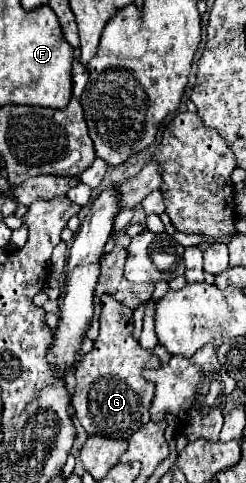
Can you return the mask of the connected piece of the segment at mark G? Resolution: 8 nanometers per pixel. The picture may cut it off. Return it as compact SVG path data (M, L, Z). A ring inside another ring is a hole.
M111 294L101 296L101 316L99 316L99 336L93 344L93 350L87 354L81 354L77 366L75 366L75 392L71 396L71 404L75 398L83 398L89 402L87 410L75 410L77 420L87 430L87 434L107 436L107 438L129 438L133 432L137 432L143 424L149 420L149 408L151 400L155 396L155 384L143 378L143 368L155 368L159 366L159 356L155 356L151 350L145 350L139 340L133 336L133 310L121 302L117 302Z

